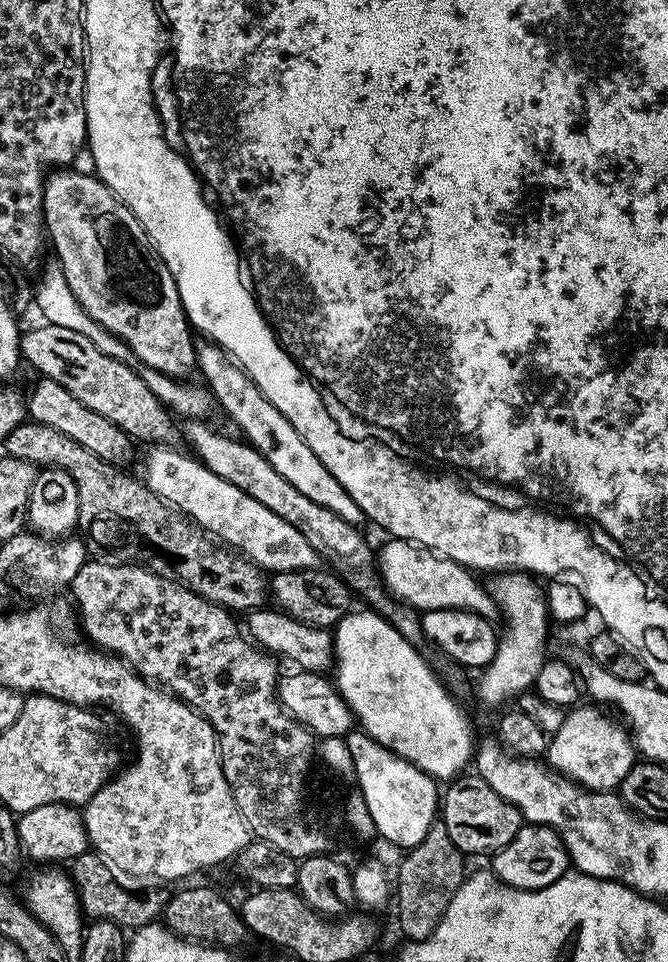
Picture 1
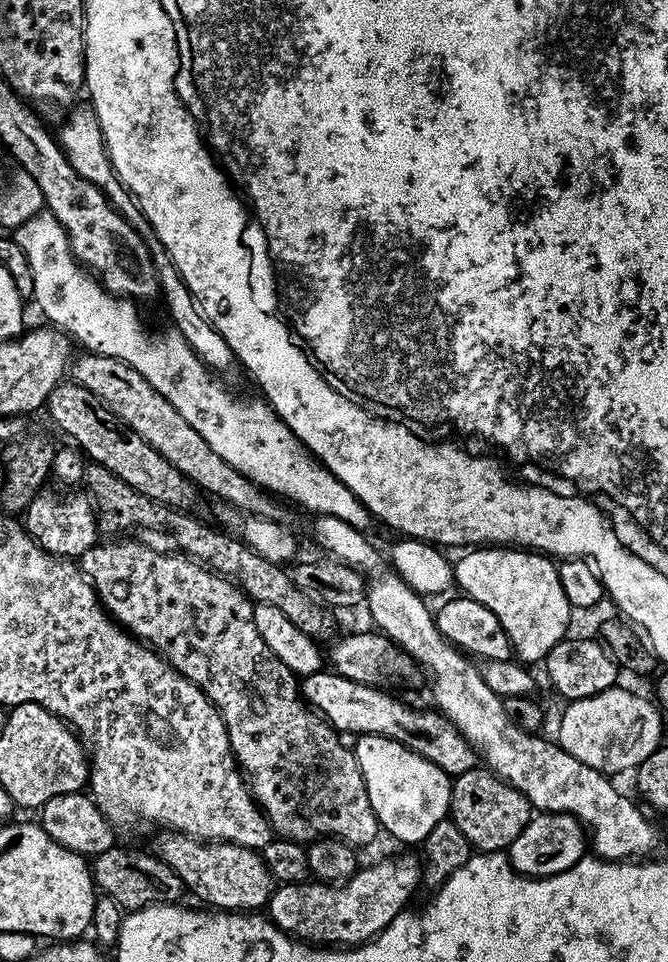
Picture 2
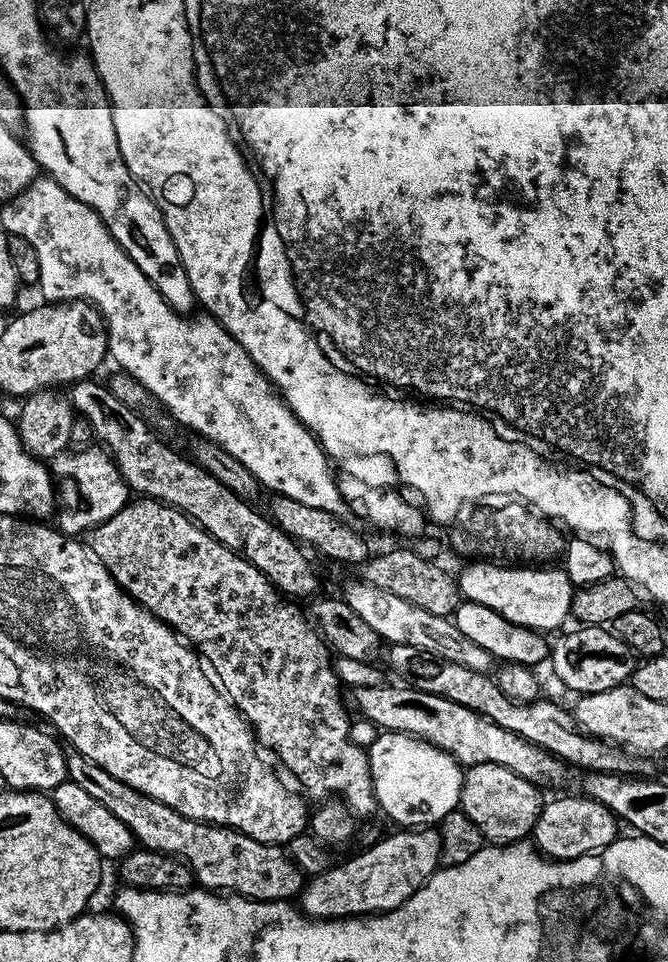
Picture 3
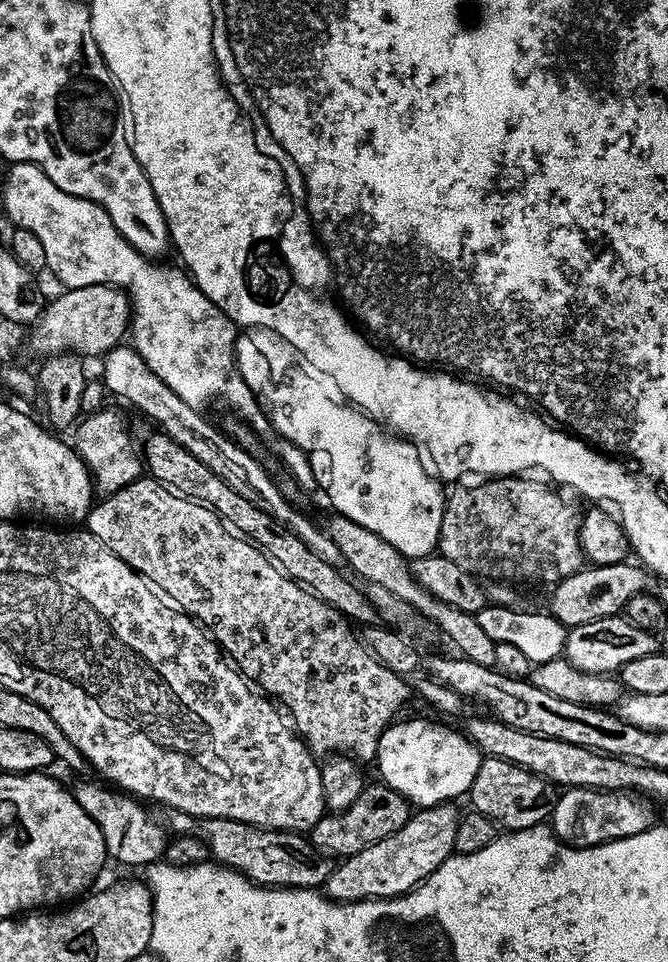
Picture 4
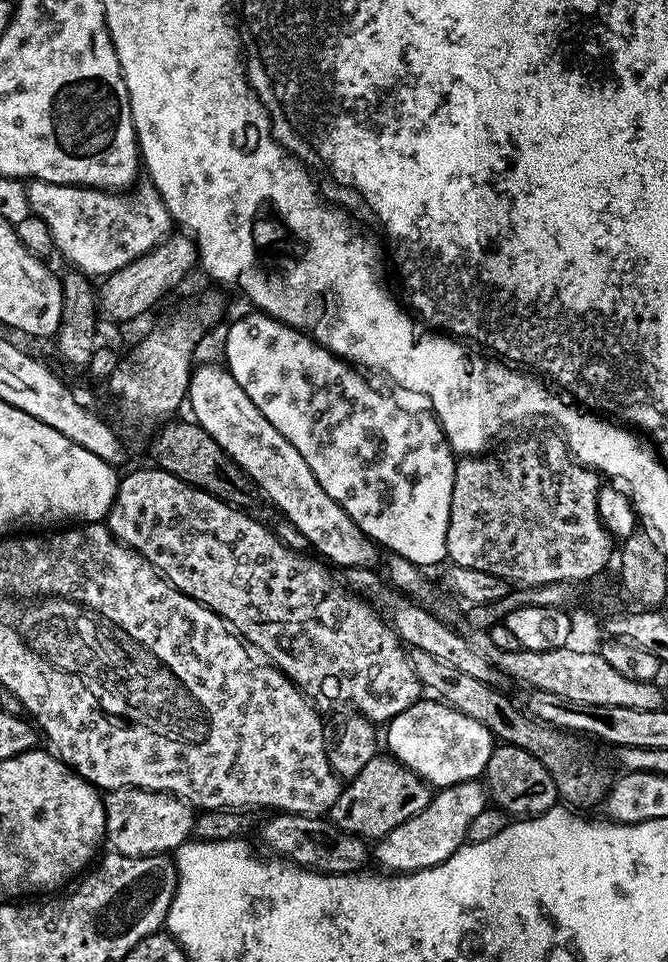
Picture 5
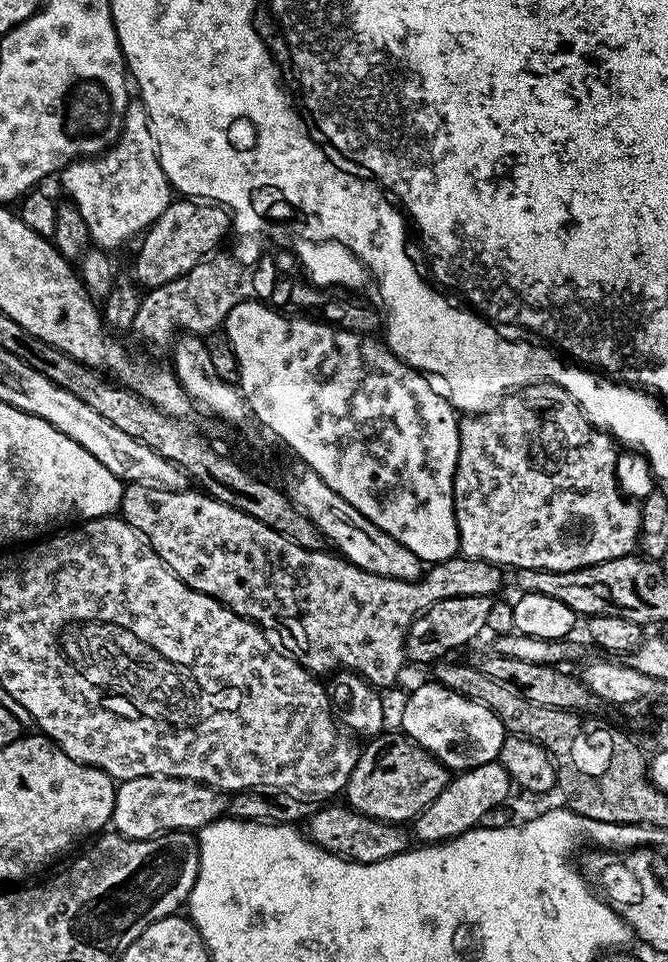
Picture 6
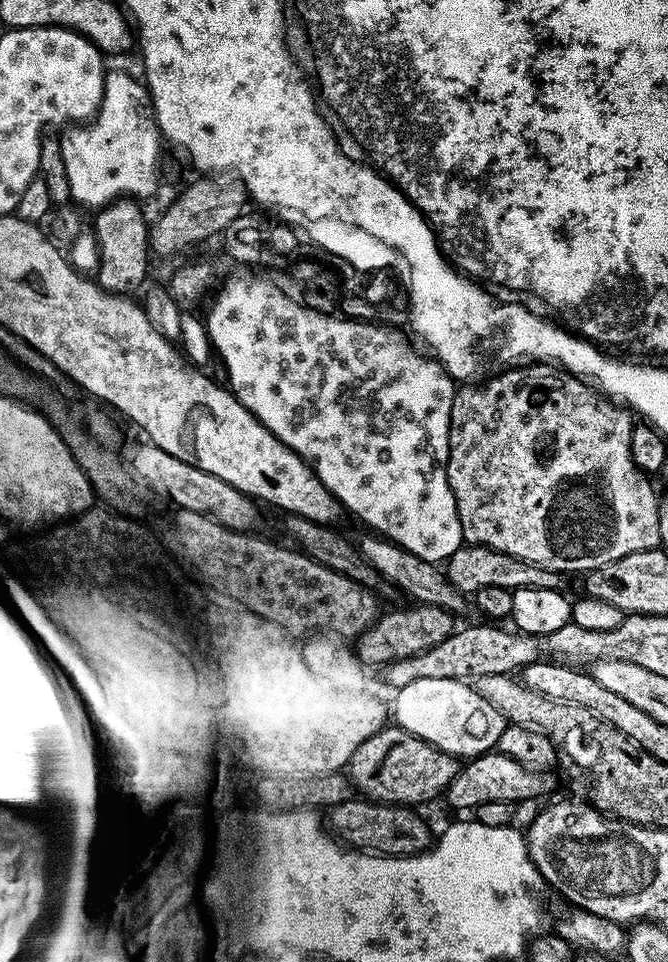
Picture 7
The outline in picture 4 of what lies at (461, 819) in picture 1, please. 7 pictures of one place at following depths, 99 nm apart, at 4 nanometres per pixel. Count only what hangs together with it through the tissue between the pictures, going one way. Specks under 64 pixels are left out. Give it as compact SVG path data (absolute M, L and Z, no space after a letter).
M489 756L481 759L478 774L474 774L470 799L475 811L486 814L486 818L490 818L501 829L519 830L545 823L552 815L557 795L557 785L543 780L538 774L502 758Z

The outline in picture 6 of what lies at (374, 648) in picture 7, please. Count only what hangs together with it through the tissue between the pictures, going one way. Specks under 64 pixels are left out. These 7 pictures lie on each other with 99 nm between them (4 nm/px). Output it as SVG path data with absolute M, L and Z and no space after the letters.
M463 596L462 598L446 598L442 602L434 602L426 611L421 612L412 621L408 632L404 635L404 655L416 664L435 665L445 659L455 648L468 644L479 632L483 633L487 626L487 615L493 603L490 596Z

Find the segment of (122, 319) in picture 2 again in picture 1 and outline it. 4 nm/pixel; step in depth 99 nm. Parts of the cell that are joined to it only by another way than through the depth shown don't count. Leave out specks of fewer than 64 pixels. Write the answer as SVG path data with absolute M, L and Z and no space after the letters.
M52 266L52 268L46 269L44 272L44 281L42 281L41 284L37 283L35 285L34 304L37 309L40 307L40 312L44 315L43 319L47 321L47 323L53 324L54 326L66 326L66 330L78 330L78 334L86 334L86 338L90 338L90 342L94 342L94 346L98 350L102 350L102 354L110 354L110 358L118 358L118 362L129 364L130 367L135 368L136 373L142 378L142 382L146 382L146 386L150 386L150 390L162 401L164 407L176 413L178 416L180 414L184 416L183 418L204 418L207 417L207 412L210 411L211 408L214 408L212 394L208 391L207 387L199 386L200 388L195 388L194 385L188 384L192 382L185 382L183 379L175 376L167 376L158 370L147 368L147 366L140 363L139 358L132 353L130 346L123 344L117 336L110 334L101 324L96 324L94 318L90 318L90 314L86 314L86 310L82 310L78 298L74 298L74 290L70 290L70 286L64 277L64 271L62 271L59 266Z

